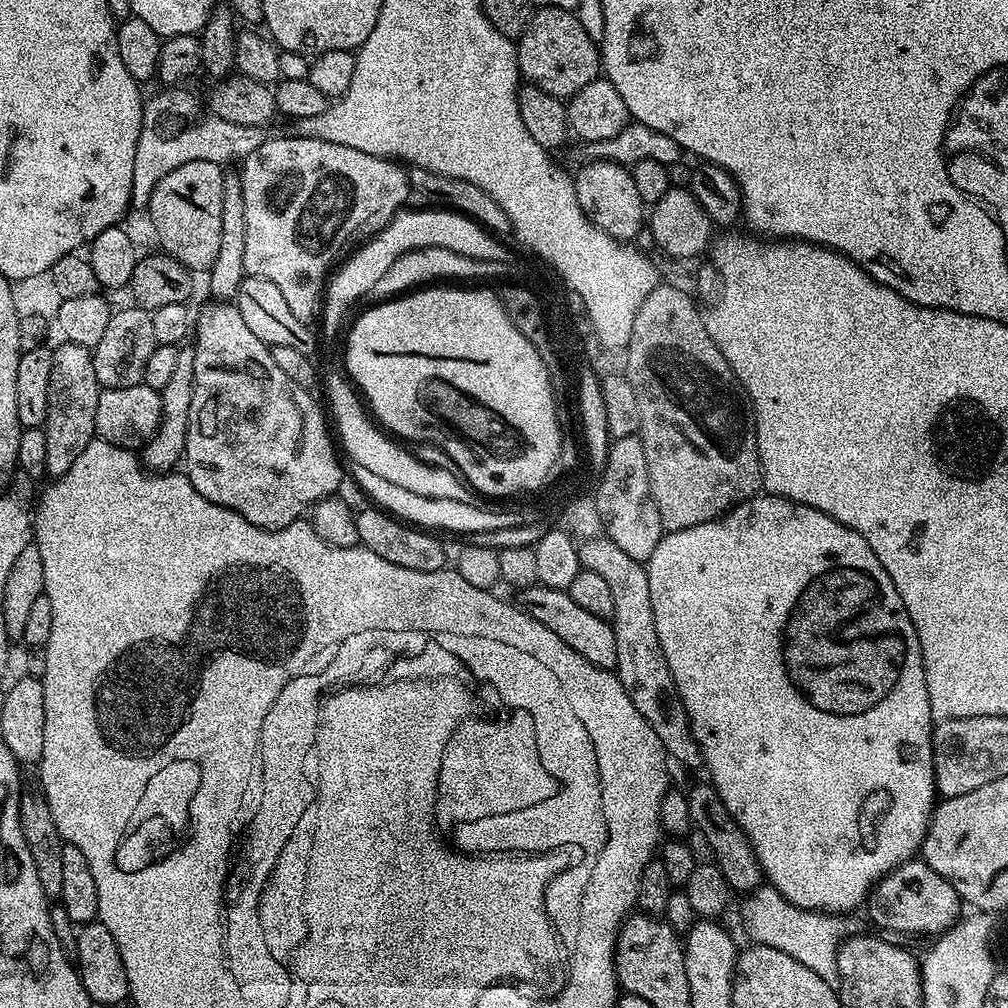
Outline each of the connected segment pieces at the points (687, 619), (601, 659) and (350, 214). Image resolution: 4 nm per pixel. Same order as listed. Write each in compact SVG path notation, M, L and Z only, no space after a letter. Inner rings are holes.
M757 494L751 500L739 504L730 512L724 513L716 520L702 522L698 526L690 526L690 530L678 530L677 532L665 532L664 537L654 546L654 554L646 561L648 569L648 585L650 586L650 606L654 610L654 626L658 630L658 642L662 642L662 654L666 658L666 666L670 666L670 674L674 678L675 693L684 703L684 709L688 715L688 721L692 727L692 736L698 742L703 767L708 767L707 779L720 795L726 810L732 815L733 822L742 829L748 843L753 848L757 862L763 872L763 879L779 892L785 900L794 906L803 908L809 912L821 914L852 914L856 907L863 905L868 899L868 893L875 888L876 883L892 872L898 866L913 859L923 849L924 839L928 824L932 821L933 811L938 803L936 779L934 778L934 758L932 757L932 729L934 721L930 710L930 698L926 690L926 674L922 662L922 650L918 642L918 634L910 622L910 614L906 614L906 606L902 606L902 598L898 590L894 590L894 582L890 582L890 574L878 562L878 554L870 550L870 542L862 538L850 526L830 518L830 514L822 514L822 510L814 510L805 504L799 504L793 500L787 500L781 496Z
M533 586L522 588L515 593L514 603L517 608L521 608L530 618L542 622L546 630L554 630L570 650L578 650L586 662L594 662L594 666L599 668L615 669L618 662L618 642L614 638L614 627L609 621L598 618L595 614L589 614L582 610L582 606L574 603L574 598L563 588L545 588L543 586Z
M289 134L289 136L273 135L262 146L258 147L258 150L254 150L252 154L243 159L242 167L244 169L239 169L238 175L242 182L242 202L246 206L246 258L244 259L244 271L250 276L266 278L266 282L274 282L274 286L278 286L278 291L282 294L282 298L286 298L286 303L290 306L290 311L294 314L294 318L298 318L298 322L311 325L313 323L312 319L315 321L321 311L326 281L329 279L333 269L357 245L382 231L396 213L409 203L407 202L408 192L410 193L408 175L399 163L385 157L362 154L362 150L350 150L350 146L338 146L334 142L322 142L321 140L295 134Z

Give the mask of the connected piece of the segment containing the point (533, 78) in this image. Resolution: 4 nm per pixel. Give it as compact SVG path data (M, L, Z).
M536 8L533 11L531 22L516 44L516 57L520 63L520 75L527 83L546 90L546 94L561 98L572 97L602 72L602 57L597 41L592 40L586 30L582 30L582 22L578 22L575 11L567 12L561 8Z

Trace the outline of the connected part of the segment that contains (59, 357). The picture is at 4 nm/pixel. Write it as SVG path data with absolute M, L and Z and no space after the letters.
M60 342L60 345L52 348L48 405L42 425L46 434L46 472L49 477L66 474L66 470L74 466L78 454L90 446L96 436L94 410L98 410L101 391L89 349L67 342Z

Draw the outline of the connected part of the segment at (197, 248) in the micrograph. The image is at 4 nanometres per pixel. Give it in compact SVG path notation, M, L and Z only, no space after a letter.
M190 161L171 170L150 194L146 216L152 219L152 228L160 239L160 244L167 255L173 256L182 266L190 270L196 268L211 269L214 258L218 258L218 246L222 242L222 182L225 169L219 164L208 161Z

